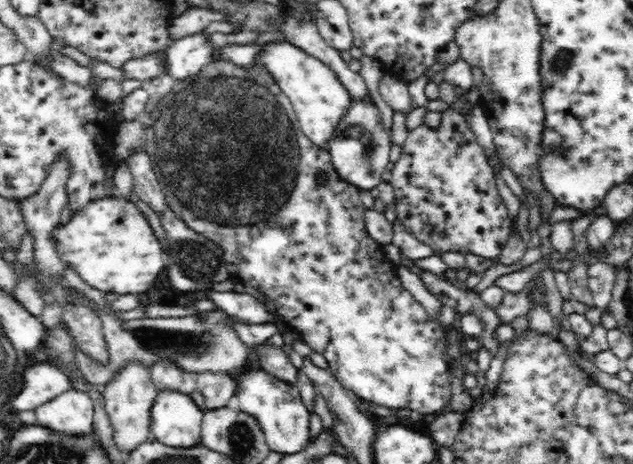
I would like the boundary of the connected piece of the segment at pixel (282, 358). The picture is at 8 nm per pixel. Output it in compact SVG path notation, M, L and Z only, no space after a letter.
M260 346L257 348L261 369L281 381L298 387L299 372L281 348Z

